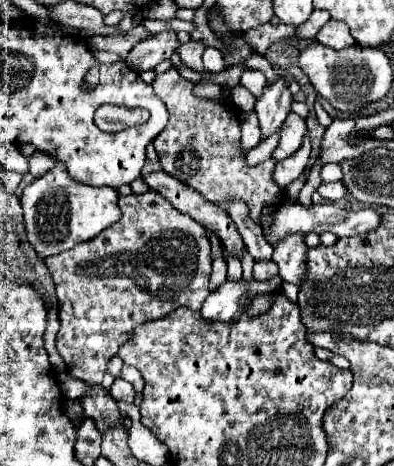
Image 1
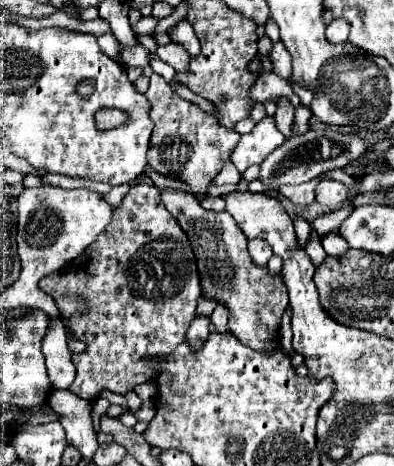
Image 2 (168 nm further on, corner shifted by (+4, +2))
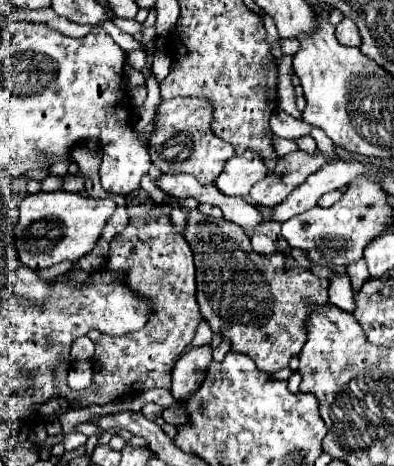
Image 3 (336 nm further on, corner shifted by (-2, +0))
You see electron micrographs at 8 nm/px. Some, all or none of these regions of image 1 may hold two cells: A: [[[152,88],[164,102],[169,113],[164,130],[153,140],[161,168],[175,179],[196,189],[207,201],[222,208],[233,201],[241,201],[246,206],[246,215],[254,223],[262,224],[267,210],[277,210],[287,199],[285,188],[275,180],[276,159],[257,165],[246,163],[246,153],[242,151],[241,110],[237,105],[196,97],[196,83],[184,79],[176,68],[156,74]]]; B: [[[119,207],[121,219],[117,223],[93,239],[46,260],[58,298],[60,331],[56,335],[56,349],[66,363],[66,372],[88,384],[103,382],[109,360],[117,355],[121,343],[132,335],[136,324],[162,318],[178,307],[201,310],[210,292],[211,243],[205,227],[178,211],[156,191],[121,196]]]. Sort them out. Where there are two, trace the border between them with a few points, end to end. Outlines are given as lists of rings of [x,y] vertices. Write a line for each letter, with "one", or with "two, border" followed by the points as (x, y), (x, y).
A: one
B: one

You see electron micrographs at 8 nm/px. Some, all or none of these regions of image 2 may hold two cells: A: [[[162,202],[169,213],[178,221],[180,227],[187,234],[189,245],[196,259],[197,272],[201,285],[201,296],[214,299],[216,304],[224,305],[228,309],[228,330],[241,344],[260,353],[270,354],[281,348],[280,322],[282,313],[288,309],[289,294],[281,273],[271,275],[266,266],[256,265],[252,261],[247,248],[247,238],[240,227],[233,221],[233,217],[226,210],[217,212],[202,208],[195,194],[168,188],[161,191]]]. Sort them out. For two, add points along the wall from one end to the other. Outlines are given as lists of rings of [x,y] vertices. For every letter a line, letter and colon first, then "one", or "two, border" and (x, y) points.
A: one

